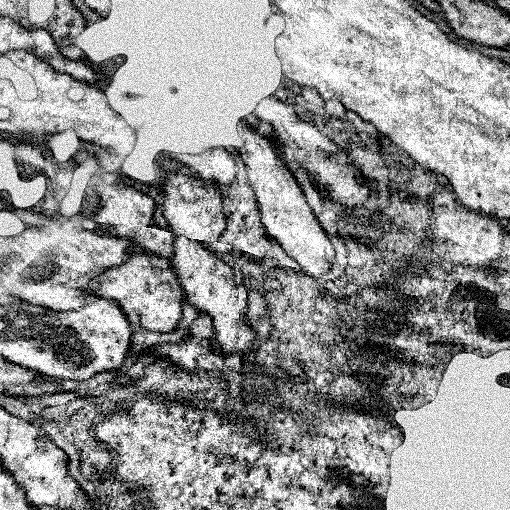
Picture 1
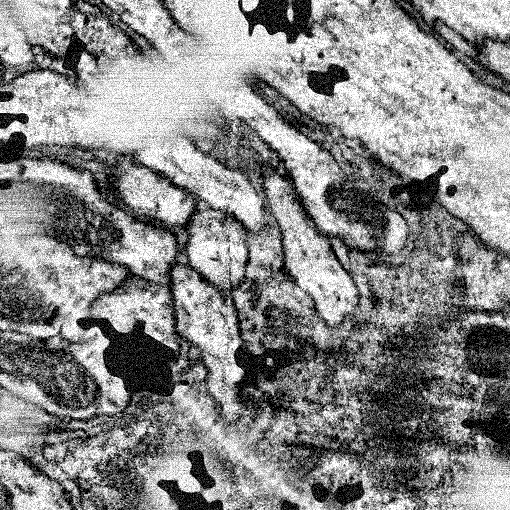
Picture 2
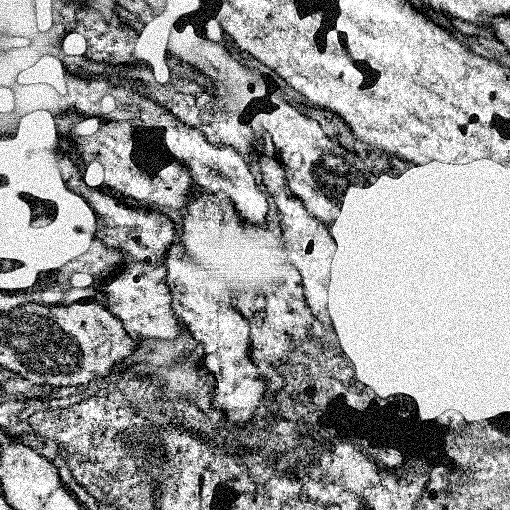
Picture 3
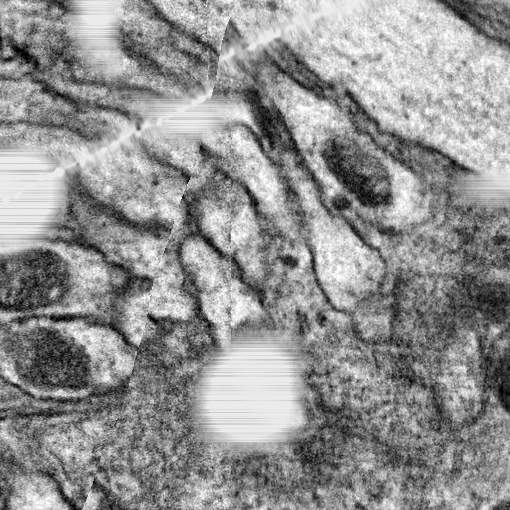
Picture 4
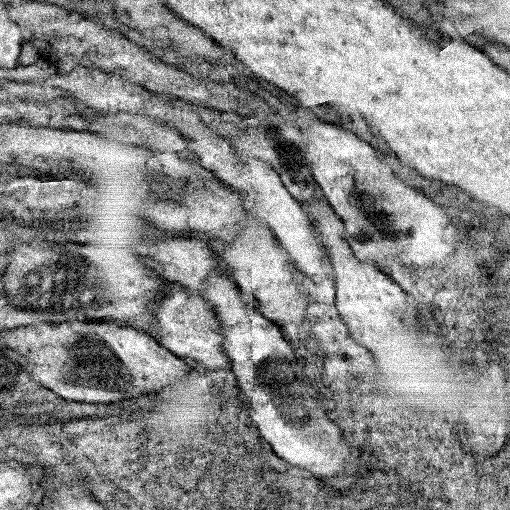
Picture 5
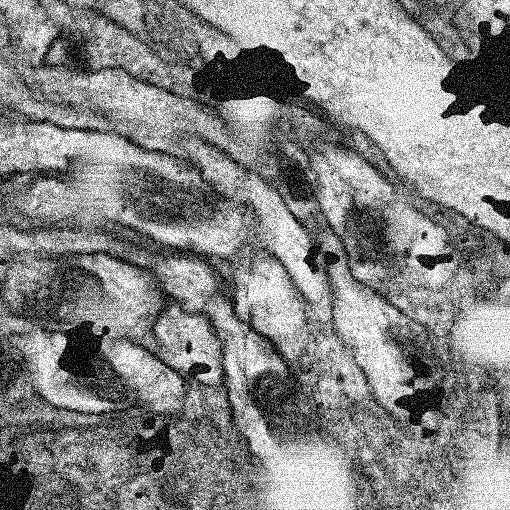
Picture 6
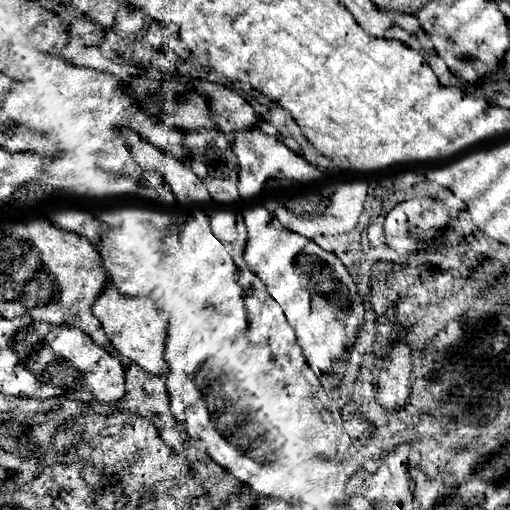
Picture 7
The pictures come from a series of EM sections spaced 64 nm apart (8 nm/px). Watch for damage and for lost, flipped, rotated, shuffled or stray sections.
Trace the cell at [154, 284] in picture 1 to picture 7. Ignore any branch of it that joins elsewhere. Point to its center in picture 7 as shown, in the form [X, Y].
[133, 329]

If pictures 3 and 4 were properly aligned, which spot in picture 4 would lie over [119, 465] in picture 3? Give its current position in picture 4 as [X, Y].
[131, 445]

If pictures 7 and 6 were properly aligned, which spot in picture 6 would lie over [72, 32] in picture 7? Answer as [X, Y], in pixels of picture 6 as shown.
[158, 60]

